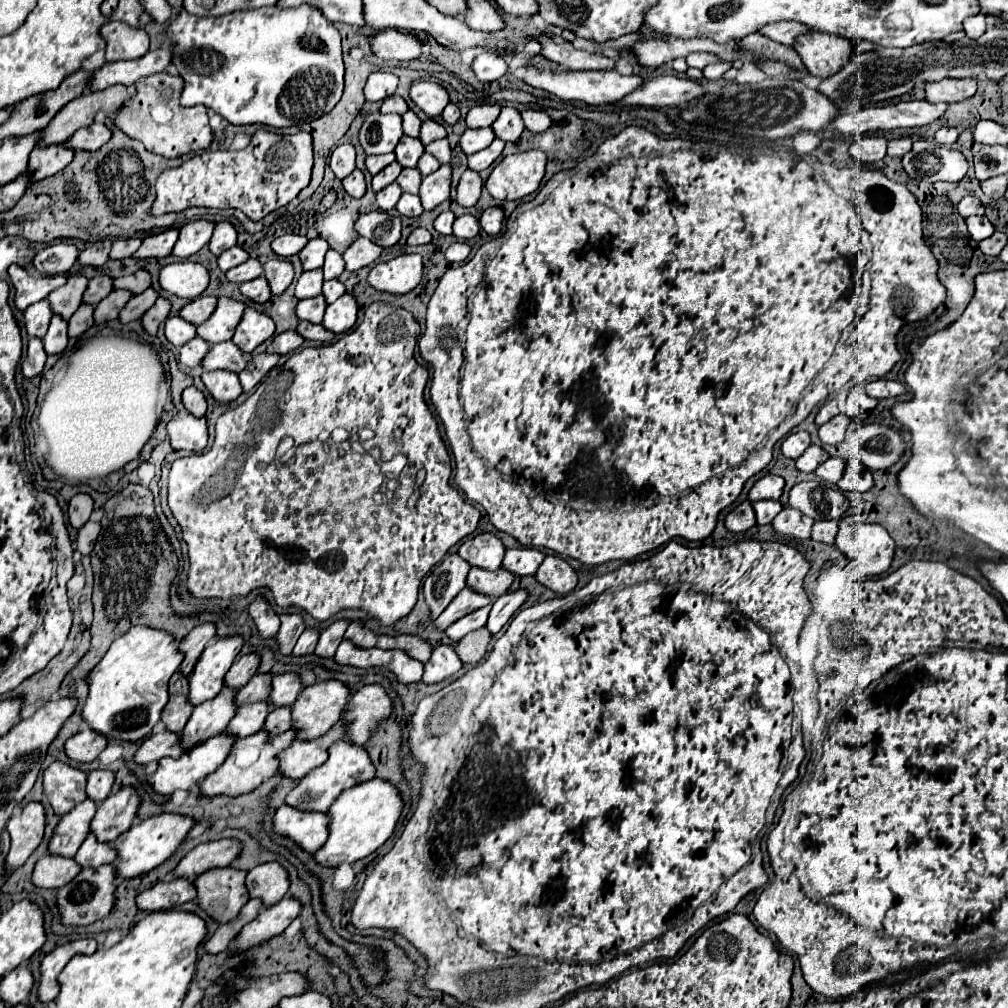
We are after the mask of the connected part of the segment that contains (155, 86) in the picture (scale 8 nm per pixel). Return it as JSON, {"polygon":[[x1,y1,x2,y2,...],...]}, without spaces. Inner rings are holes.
{"polygon":[[158,72,158,74,146,76,144,80,138,80,134,86,136,86,136,94,132,96,130,104,126,104,126,106,124,106,124,108,122,108,122,110,116,114,114,122,116,122,116,126,120,126,120,130,122,130,122,132,126,132,128,136,132,136,132,138,140,140,140,142,146,146,146,150,150,150,150,152,154,152,154,154,160,154,160,156,164,156,164,158,178,158,178,156,182,156,182,154,188,154,188,152,198,152,198,150,204,150,204,148,208,148,208,146,212,144,212,140,214,140,214,134,212,134,212,128,210,128,210,124,208,124,208,114,206,114,208,110,206,110,204,106,192,106,192,108,184,108,184,106,180,106,180,94,182,94,182,90,184,90,184,80,182,80,180,76,172,76,172,74,166,74,166,72],[164,86,172,86,172,88,174,88,174,94,172,94,172,98,170,98,168,102,164,102,164,98,160,96,160,92,162,92,162,88,164,88],[162,102,164,102,164,104,166,104,166,106,168,106,168,108,174,112,172,120,170,120,170,122,166,122,166,124,158,124,158,122,154,122,154,118,152,118,152,108,154,108,154,106,158,106,158,104,162,104]]}

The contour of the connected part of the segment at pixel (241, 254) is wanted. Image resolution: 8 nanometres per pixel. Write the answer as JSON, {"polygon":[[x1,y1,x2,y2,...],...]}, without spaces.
{"polygon":[[232,246,232,248,224,250,224,252,218,256,218,266,220,266,222,272,228,272,230,268,234,268,234,266,246,262,248,258,250,258,250,256,248,256,248,252,246,252,244,248,240,248,240,246]]}

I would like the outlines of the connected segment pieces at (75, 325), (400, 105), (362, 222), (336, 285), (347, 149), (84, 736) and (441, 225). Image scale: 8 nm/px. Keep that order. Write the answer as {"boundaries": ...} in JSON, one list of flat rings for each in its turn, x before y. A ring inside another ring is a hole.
{"boundaries":[[[82,304,74,316,68,320,68,332,70,338,84,334,94,324,94,304]],[[390,96,390,98,386,98,386,100,382,102,380,112,382,112,382,114,390,114,390,112,404,114,404,112,408,112,408,104,406,104,406,100,400,98,400,96]],[[384,210,366,212,356,220,356,232,384,248,394,246,400,240,400,230,402,230,400,216]],[[328,280,326,284,324,284,324,296,326,296,326,300,328,300,328,304,332,304,334,300,338,300,342,294,346,292,346,286,340,282,340,280]],[[344,142,344,144,334,148,334,152,330,154,330,168,336,174,336,178,342,180,348,174,352,174,352,170,356,168,354,158,356,158,356,152,354,152,354,146,350,142]],[[84,728,66,742,66,754,76,762,92,762,106,748,108,738,92,728]],[[446,210,446,212,442,212,442,214,436,218,436,222,434,222,434,228,436,228,440,234,452,234,454,220,456,220,454,212]]]}

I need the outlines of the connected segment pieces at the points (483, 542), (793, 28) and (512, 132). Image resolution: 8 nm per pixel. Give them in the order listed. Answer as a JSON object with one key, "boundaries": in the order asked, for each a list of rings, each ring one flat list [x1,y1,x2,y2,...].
{"boundaries":[[[482,532,476,534,474,538,468,538,466,542,462,542,462,546,458,548,458,554,470,562,472,566,478,568,486,568,486,570,496,570,500,568,502,560,504,560,504,544,498,536,494,536,492,532]],[[776,22,776,24,766,24,760,28,760,32,780,44,790,46,800,34,810,34,814,28,808,28,806,24,796,24,796,22]],[[504,106,498,120,492,124,492,128,494,128,496,138,502,138,504,142,516,142,520,134,524,132,524,122,516,108]]]}

